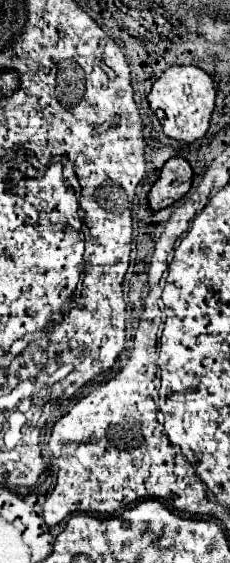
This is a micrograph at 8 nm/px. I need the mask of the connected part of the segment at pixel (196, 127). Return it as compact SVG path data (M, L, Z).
M172 65L164 75L154 83L150 95L148 95L148 105L154 113L160 113L162 117L158 119L162 123L162 131L166 137L182 141L186 145L202 139L208 131L210 115L214 109L214 81L208 73L194 65Z

